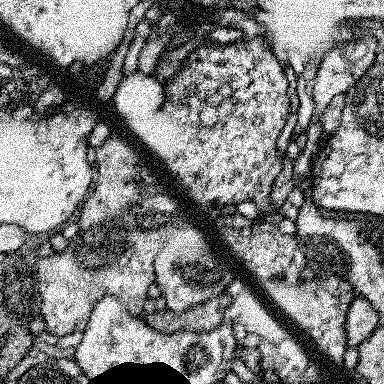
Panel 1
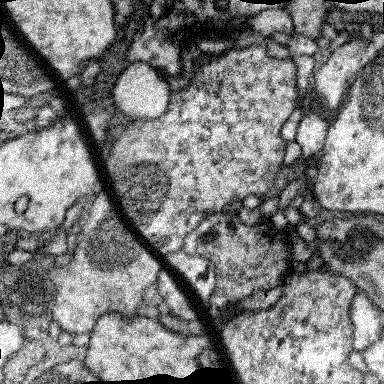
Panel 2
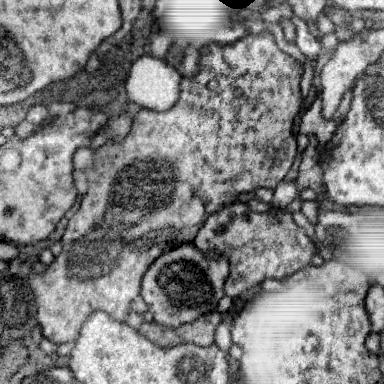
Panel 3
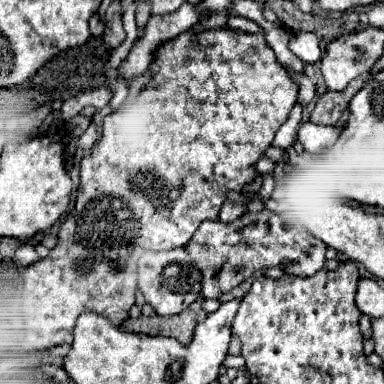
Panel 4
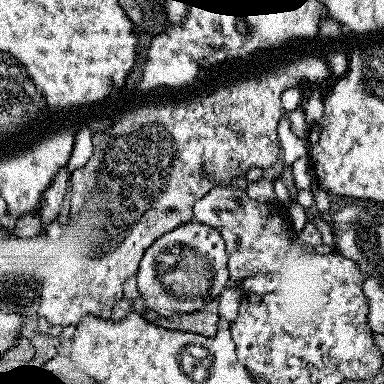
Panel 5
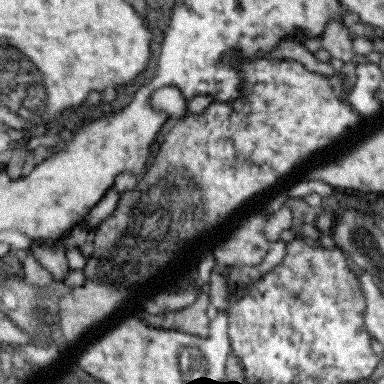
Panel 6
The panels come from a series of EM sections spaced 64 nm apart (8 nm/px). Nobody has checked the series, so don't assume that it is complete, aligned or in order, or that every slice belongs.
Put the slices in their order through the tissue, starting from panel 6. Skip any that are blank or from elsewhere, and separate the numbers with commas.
6, 5, 2, 3, 1, 4

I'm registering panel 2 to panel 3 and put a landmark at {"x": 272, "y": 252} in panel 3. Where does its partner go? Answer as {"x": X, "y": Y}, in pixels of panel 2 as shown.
{"x": 257, "y": 261}

